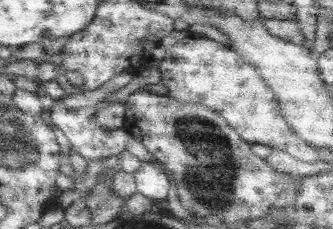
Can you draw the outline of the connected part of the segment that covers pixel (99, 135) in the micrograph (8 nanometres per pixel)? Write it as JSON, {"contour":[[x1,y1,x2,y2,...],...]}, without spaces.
{"contour":[[55,100,53,107,50,110,51,123,63,131,65,137,69,139,69,145,75,153,84,157,88,161,105,160,109,156,117,156,127,149,129,142,132,142,134,137,127,130,117,128,108,130,101,128,95,123,96,106,85,106,79,109,69,109,61,103,61,100]]}

